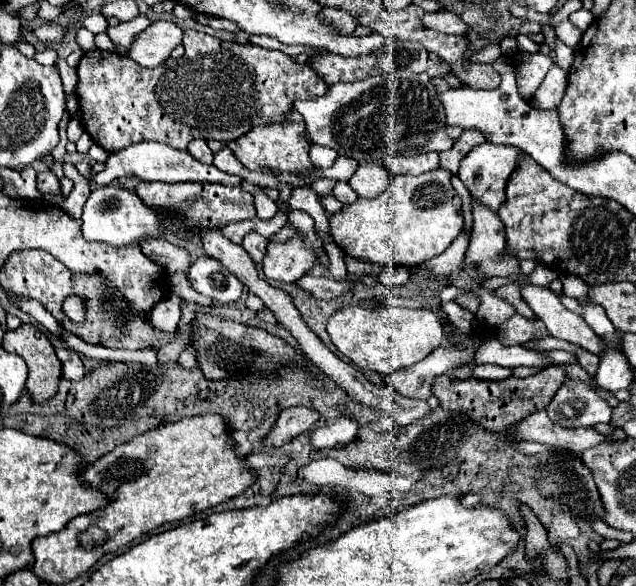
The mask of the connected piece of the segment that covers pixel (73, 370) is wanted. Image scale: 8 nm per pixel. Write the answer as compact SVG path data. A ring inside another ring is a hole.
M57 349L57 357L61 359L63 363L63 377L65 379L71 379L71 381L81 381L87 371L79 359L79 355L71 349Z

